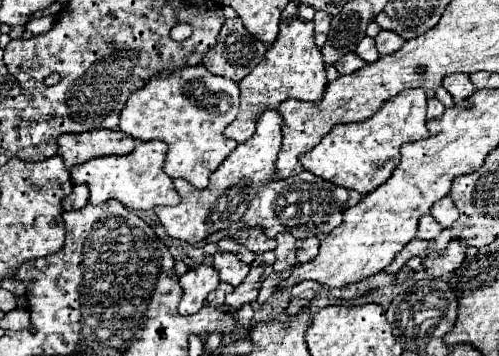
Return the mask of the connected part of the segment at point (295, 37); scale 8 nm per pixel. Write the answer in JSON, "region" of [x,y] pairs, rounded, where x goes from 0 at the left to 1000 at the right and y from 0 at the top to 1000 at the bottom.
{"region":[[[597,48],[573,53],[561,70],[561,98],[525,171],[493,211],[481,239],[481,317],[477,329],[453,357],[449,379],[485,402],[509,379],[513,329],[521,329],[537,306],[553,306],[573,278],[597,284],[641,284],[649,244],[653,244],[653,183],[645,171],[645,149],[629,121],[629,59],[605,59]]]}

